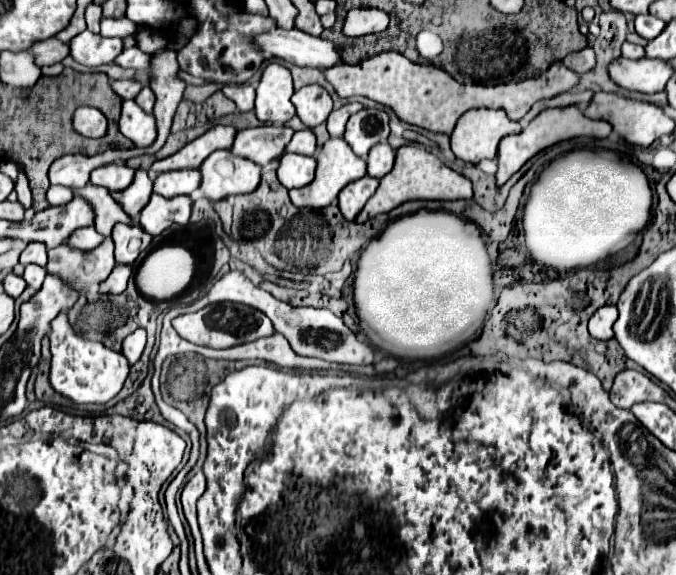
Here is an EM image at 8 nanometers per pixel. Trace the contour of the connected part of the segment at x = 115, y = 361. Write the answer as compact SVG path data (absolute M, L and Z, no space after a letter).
M66 312L58 314L52 320L50 352L52 352L50 384L58 394L70 398L76 404L106 404L106 402L110 402L122 390L122 386L130 374L130 364L128 364L126 356L106 348L102 342L90 342L90 340L80 338L72 330Z

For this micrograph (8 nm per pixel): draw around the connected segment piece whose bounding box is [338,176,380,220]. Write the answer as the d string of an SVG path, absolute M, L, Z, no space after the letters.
M364 176L356 182L350 182L348 186L342 188L338 200L340 200L340 212L344 214L346 220L354 220L360 210L364 208L364 204L370 200L370 196L376 192L378 188L378 178L370 178L370 176Z

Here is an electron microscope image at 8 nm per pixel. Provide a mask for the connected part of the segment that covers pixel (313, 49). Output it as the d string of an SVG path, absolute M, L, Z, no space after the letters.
M274 28L274 32L254 36L254 44L264 56L276 56L296 66L330 68L340 62L340 54L332 42L314 38L298 28Z

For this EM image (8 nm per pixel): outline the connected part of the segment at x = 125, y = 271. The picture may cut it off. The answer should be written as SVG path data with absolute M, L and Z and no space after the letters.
M116 264L112 274L100 284L100 292L102 294L122 294L128 286L128 278L132 274L132 268L130 266L124 266L124 264Z

